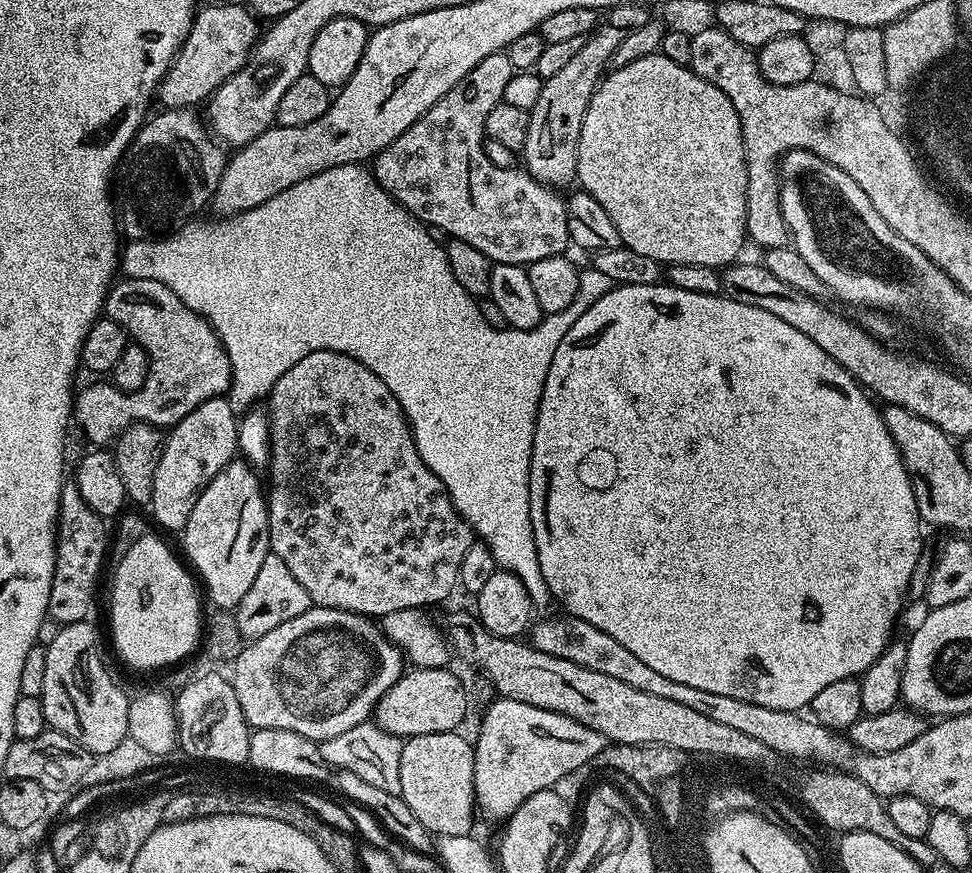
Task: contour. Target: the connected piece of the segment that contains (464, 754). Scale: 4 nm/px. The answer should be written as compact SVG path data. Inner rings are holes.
M459 731L418 734L404 740L402 750L402 790L400 797L414 810L418 822L433 837L467 836L473 831L472 819L478 816L474 790L474 758L471 739Z

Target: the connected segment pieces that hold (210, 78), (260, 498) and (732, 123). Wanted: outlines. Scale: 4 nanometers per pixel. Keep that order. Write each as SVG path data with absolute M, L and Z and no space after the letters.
M212 4L197 11L190 34L186 34L186 42L178 50L170 70L160 83L158 100L164 108L203 105L248 61L262 35L262 24L251 8L240 4Z
M243 458L230 461L221 472L202 490L198 502L194 502L194 510L190 510L190 518L182 529L184 536L183 555L190 561L195 575L208 587L208 596L217 609L235 610L246 598L246 590L254 583L258 574L258 566L270 554L268 546L268 502L265 485L260 485L256 477L257 469Z
M660 52L650 54L646 58L638 58L638 62L630 62L630 66L612 68L601 79L596 93L590 98L590 106L586 106L586 118L582 118L582 130L578 138L576 151L576 180L583 191L588 192L610 214L610 222L618 226L620 243L630 250L638 250L638 254L646 254L646 258L654 258L661 266L673 264L689 264L690 266L706 266L724 270L741 259L740 251L746 245L748 227L746 226L746 158L742 142L742 126L738 118L738 110L734 110L734 102L718 90L710 82L706 82L689 65L679 65Z

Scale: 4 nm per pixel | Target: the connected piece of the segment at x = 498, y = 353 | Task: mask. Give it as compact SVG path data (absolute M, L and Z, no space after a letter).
M343 164L330 170L322 170L322 174L314 174L286 190L282 194L274 194L270 202L262 202L250 210L240 212L237 216L217 219L217 224L211 224L204 218L196 218L185 222L167 236L150 240L128 240L120 249L119 271L129 280L134 278L154 278L154 282L162 282L162 286L170 286L190 310L201 312L210 322L212 329L218 334L226 354L230 358L232 371L232 385L228 388L226 399L230 410L234 410L237 418L249 411L258 401L267 397L271 392L274 382L294 366L294 362L302 362L306 354L314 354L318 350L331 350L341 352L366 366L398 398L408 419L408 426L412 430L412 437L418 446L418 454L430 470L446 486L452 504L460 511L464 521L472 527L473 533L490 550L497 565L505 572L513 572L526 586L533 605L537 609L544 608L553 603L550 586L546 586L546 578L542 578L542 566L538 566L538 546L534 546L534 530L530 522L530 458L534 446L534 426L538 418L538 406L542 398L542 386L546 386L546 374L550 374L550 362L554 362L554 350L558 350L558 342L578 322L578 318L602 294L606 294L614 287L614 282L606 274L601 274L597 268L585 267L580 272L578 280L578 294L574 294L574 302L566 306L561 312L549 312L540 321L537 328L518 330L517 328L492 328L486 318L482 318L477 297L471 296L464 289L462 282L454 278L454 270L450 270L450 262L444 253L445 245L439 244L430 231L429 225L423 224L410 212L404 211L399 202L376 183L375 175L368 172L367 167L360 164Z

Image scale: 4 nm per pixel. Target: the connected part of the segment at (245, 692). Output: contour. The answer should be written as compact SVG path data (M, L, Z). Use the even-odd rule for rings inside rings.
M313 606L298 614L298 618L290 618L290 622L274 626L270 634L262 634L258 639L245 643L231 668L230 679L249 729L290 730L323 742L338 738L338 734L350 730L350 726L365 723L375 713L376 703L386 690L390 690L390 686L404 675L406 661L375 619L360 616L357 612Z

